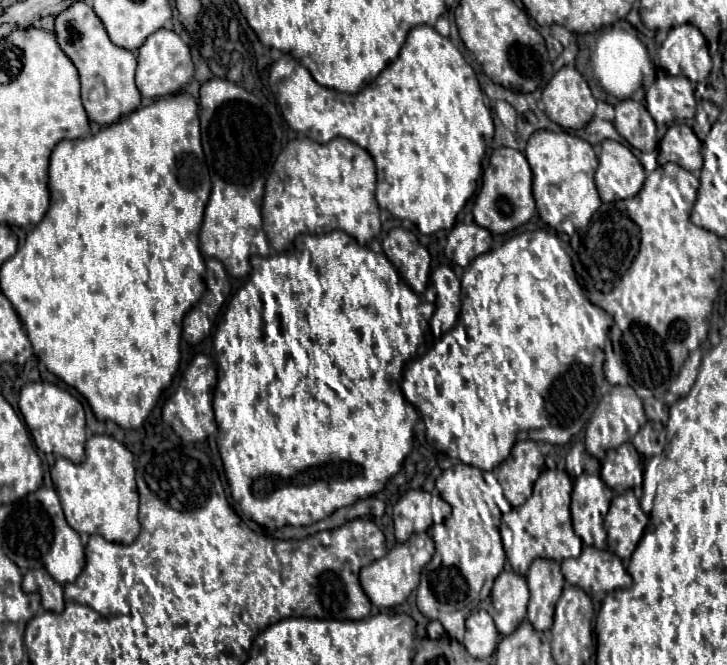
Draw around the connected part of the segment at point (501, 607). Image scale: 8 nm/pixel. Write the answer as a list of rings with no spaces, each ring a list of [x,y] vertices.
[[[502,570],[492,588],[492,604],[494,604],[494,622],[502,636],[516,630],[516,626],[526,618],[528,606],[528,584],[522,574],[512,570]]]

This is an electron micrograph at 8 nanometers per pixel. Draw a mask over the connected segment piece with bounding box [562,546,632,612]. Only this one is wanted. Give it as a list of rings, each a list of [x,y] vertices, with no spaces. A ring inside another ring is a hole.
[[[584,546],[578,558],[562,560],[562,574],[570,584],[580,586],[592,596],[596,612],[608,593],[632,584],[622,560],[608,550],[598,550],[594,546]]]

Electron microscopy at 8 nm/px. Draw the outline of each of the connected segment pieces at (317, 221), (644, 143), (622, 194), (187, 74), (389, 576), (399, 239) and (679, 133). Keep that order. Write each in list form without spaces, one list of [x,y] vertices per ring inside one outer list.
[[[310,138],[290,140],[274,162],[274,174],[266,180],[266,192],[262,200],[262,222],[264,234],[276,252],[292,248],[296,236],[302,234],[326,234],[332,230],[344,230],[354,236],[358,244],[366,246],[374,236],[380,234],[380,210],[374,198],[376,190],[376,166],[372,156],[346,138],[334,138],[326,144]]]
[[[622,100],[616,106],[614,126],[618,134],[640,152],[652,152],[658,144],[656,124],[644,104],[634,100]]]
[[[604,140],[596,168],[596,188],[602,202],[632,198],[646,180],[640,160],[616,140]]]
[[[160,28],[154,34],[146,38],[146,42],[138,50],[138,68],[136,68],[136,86],[142,96],[148,98],[158,98],[158,96],[168,96],[172,92],[178,92],[184,88],[190,78],[194,76],[194,64],[190,56],[188,44],[168,28]]]
[[[426,532],[414,534],[406,542],[396,544],[392,550],[386,552],[386,556],[360,570],[360,584],[366,596],[378,608],[392,608],[396,604],[402,604],[408,598],[408,594],[418,586],[420,570],[432,558],[432,554],[434,554],[434,540]]]
[[[392,228],[382,240],[384,254],[398,268],[404,282],[416,292],[422,294],[430,276],[430,254],[418,238],[404,228]]]
[[[674,124],[668,128],[658,147],[658,162],[664,165],[668,162],[678,164],[690,172],[702,168],[702,144],[686,124]]]

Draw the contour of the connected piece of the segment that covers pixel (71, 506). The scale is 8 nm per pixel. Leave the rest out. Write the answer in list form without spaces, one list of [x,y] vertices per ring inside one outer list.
[[[106,434],[88,438],[86,460],[82,464],[72,464],[66,458],[58,458],[52,468],[52,482],[60,496],[66,520],[76,532],[100,534],[106,540],[118,544],[132,544],[140,534],[134,456],[116,438]]]

